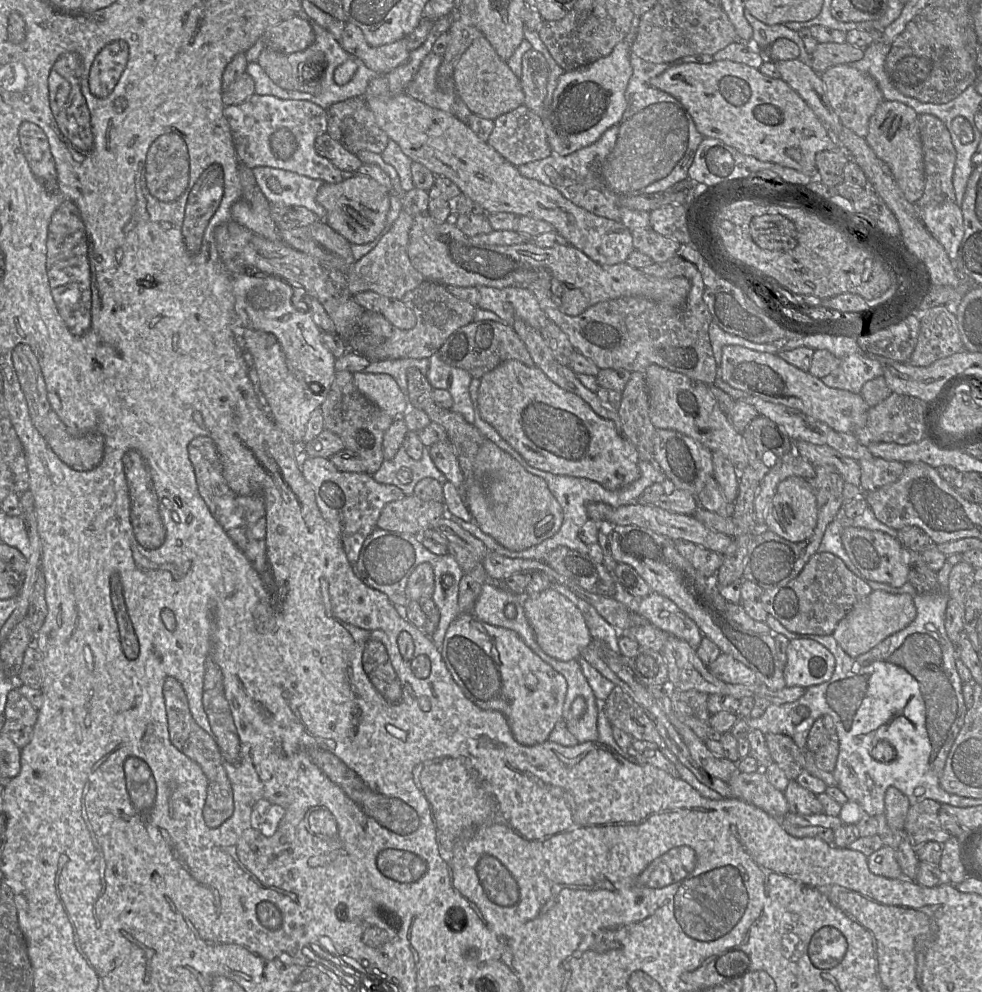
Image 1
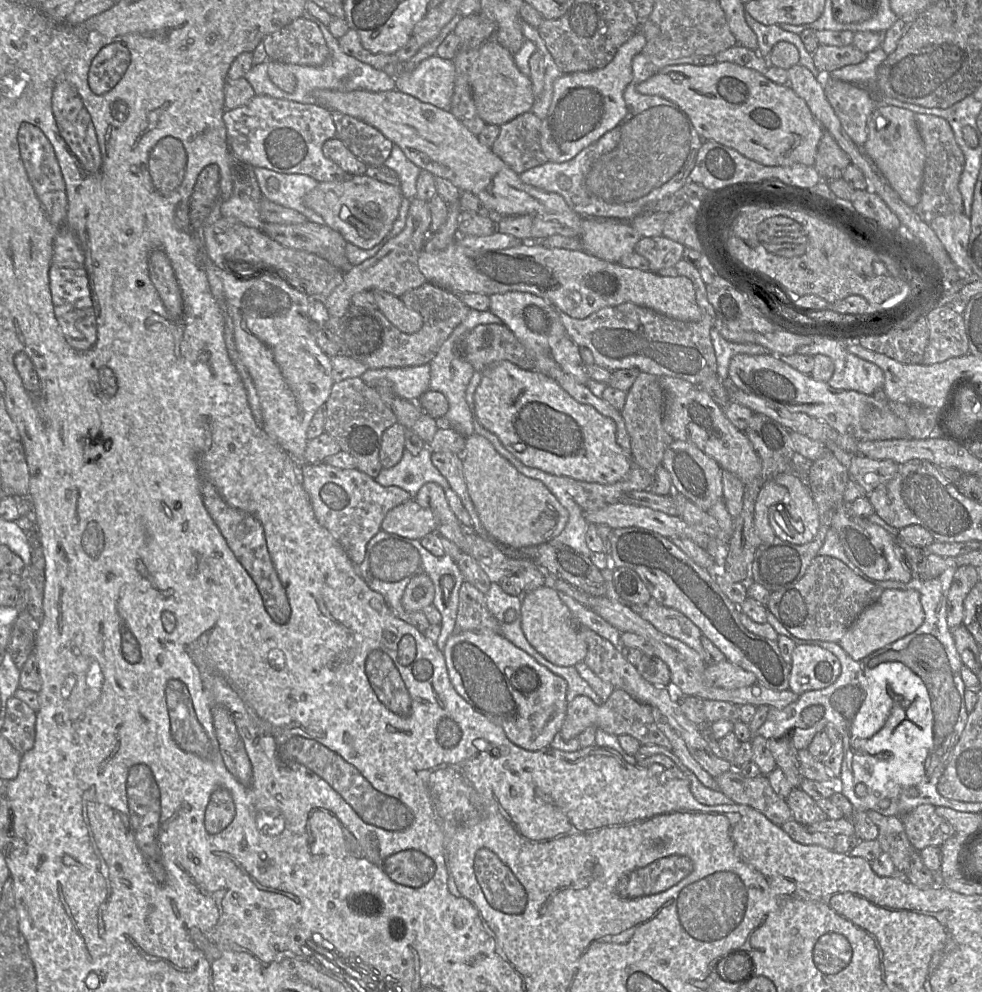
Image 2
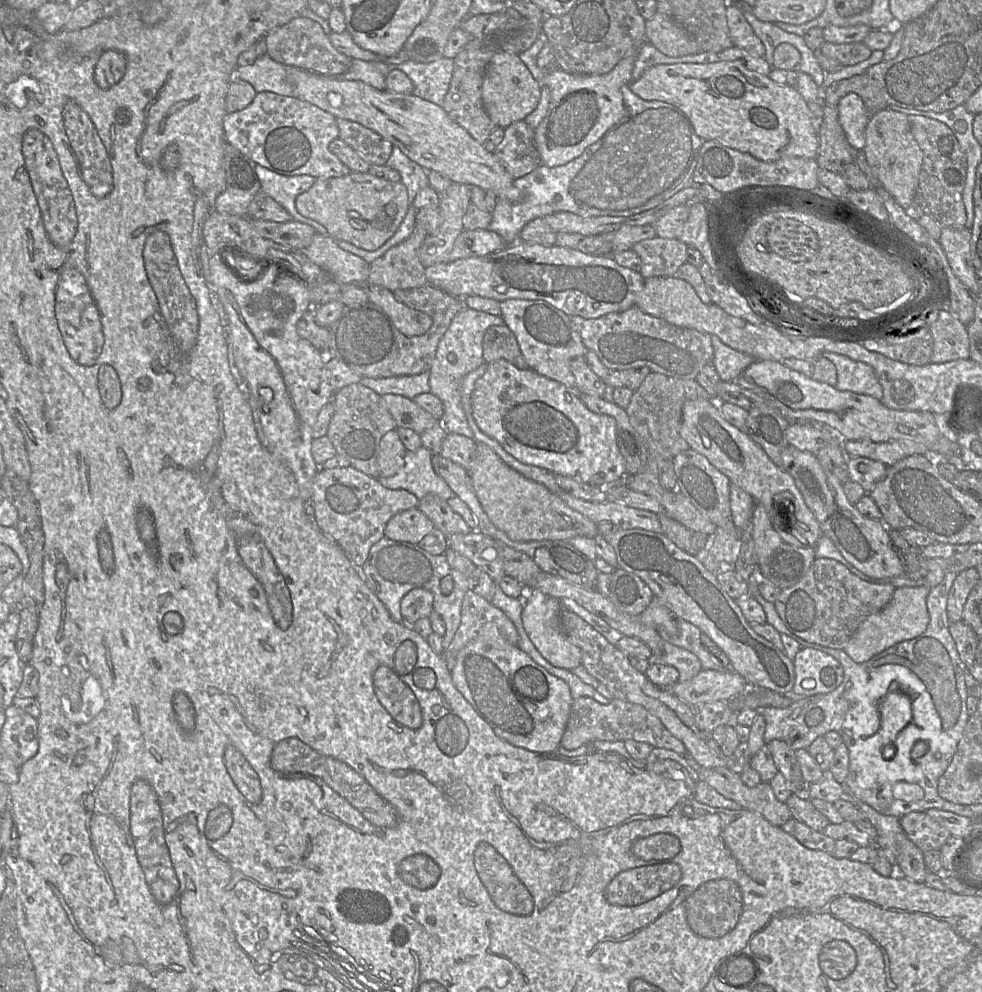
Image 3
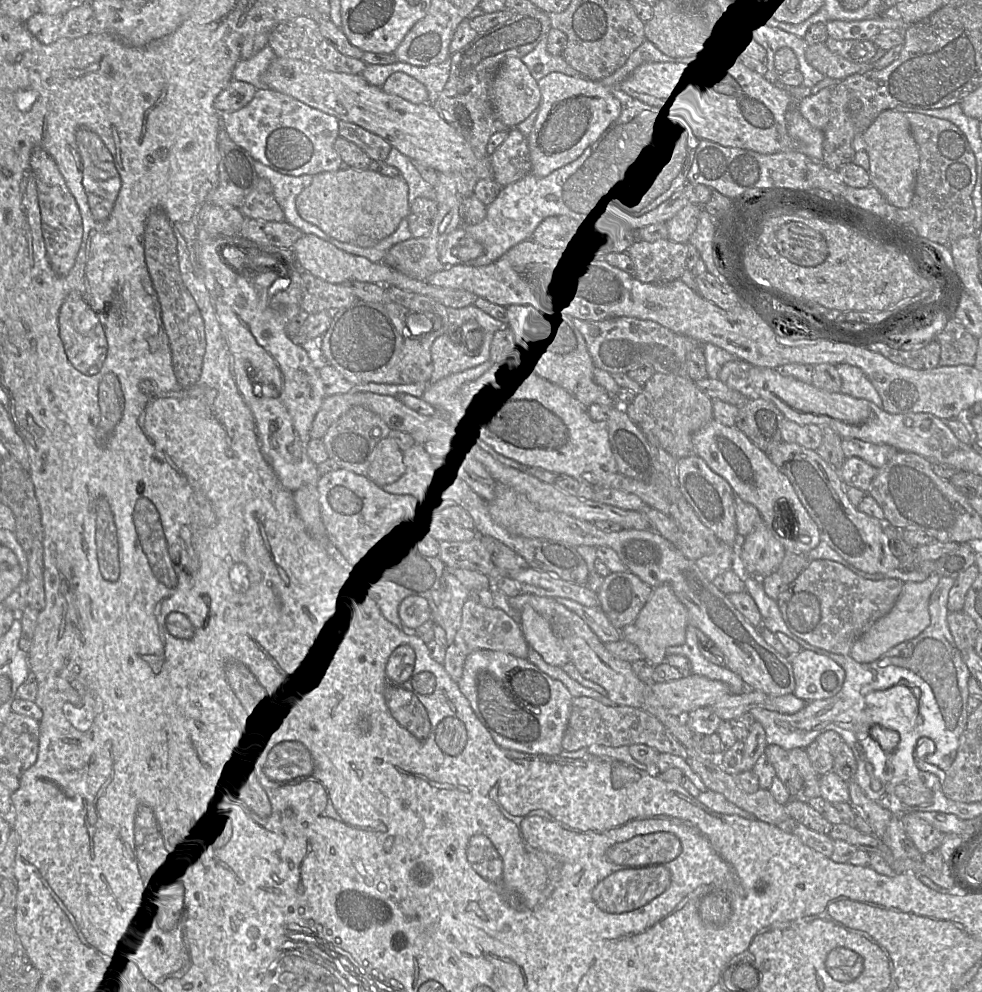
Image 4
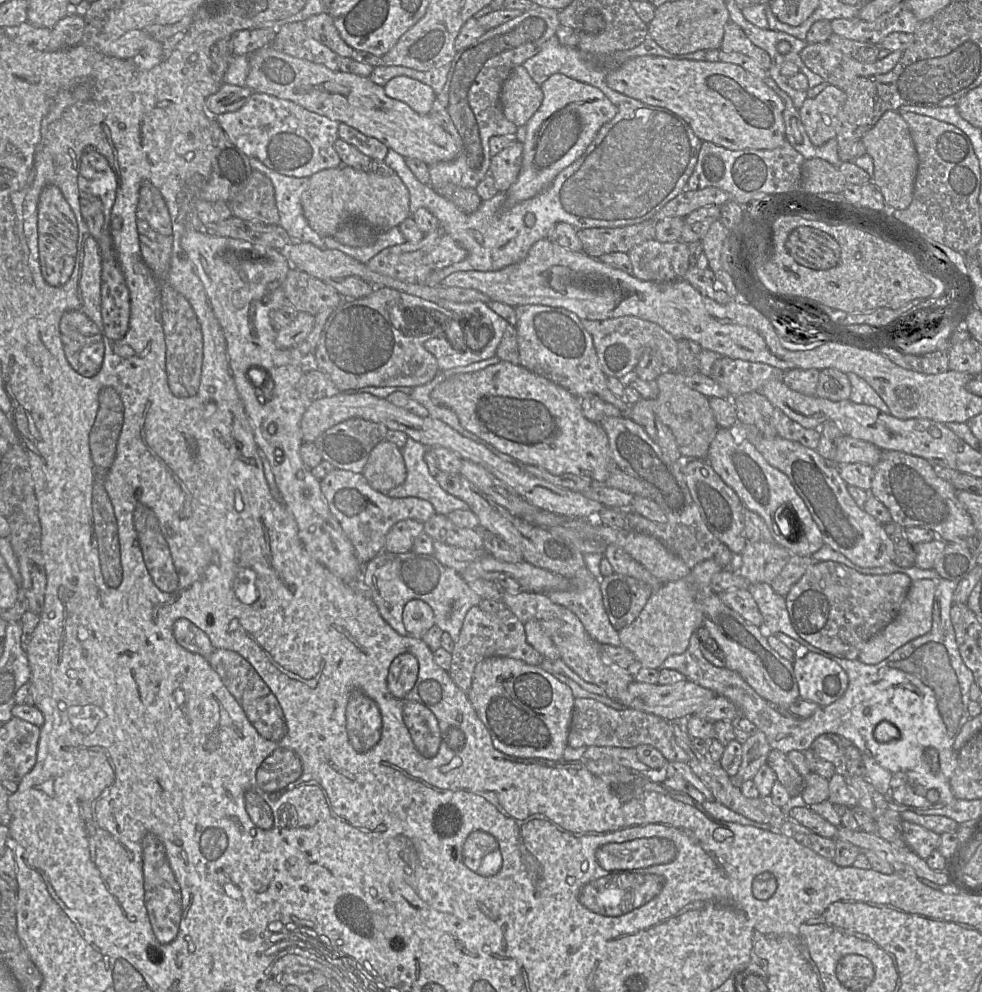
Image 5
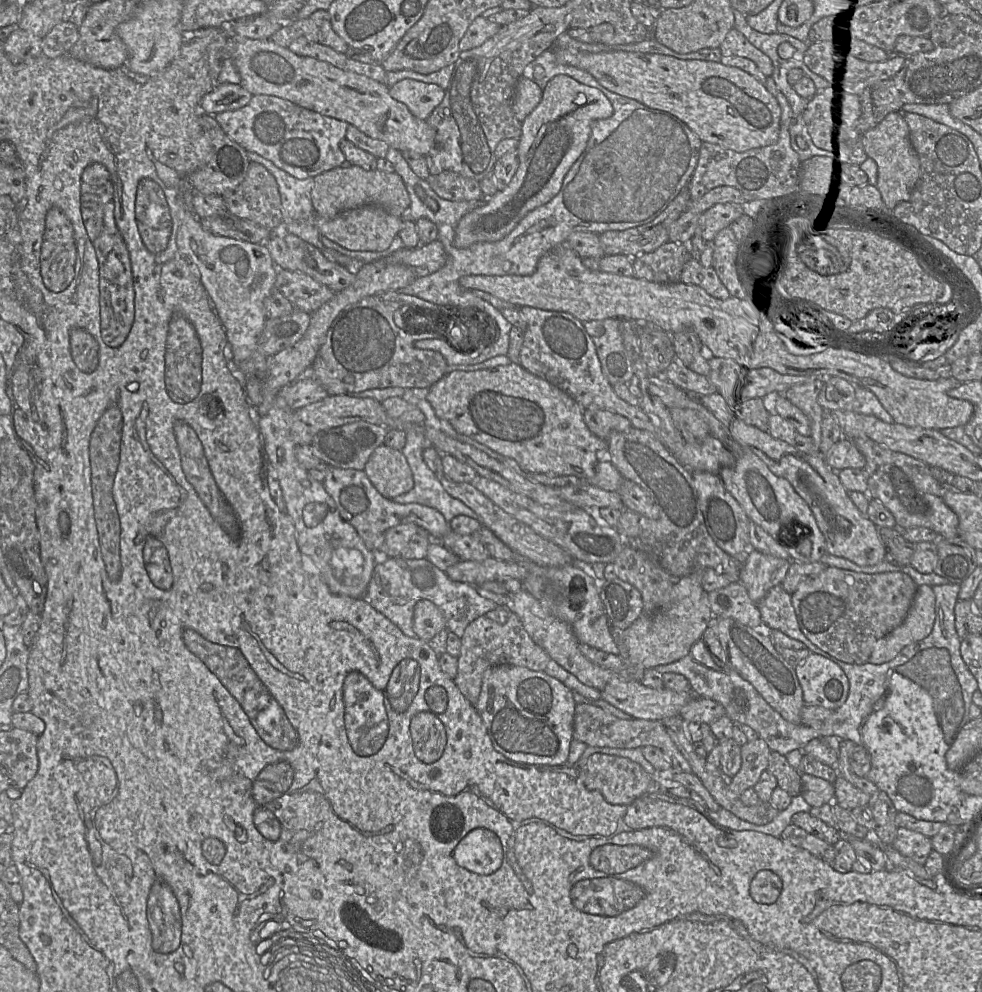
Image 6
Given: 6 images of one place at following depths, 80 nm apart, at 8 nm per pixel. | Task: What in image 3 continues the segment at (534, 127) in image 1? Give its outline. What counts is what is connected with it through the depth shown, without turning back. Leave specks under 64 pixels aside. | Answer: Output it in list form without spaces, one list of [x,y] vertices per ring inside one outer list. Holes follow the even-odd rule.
[[[524,120],[510,124],[504,131],[503,140],[493,153],[513,179],[532,172],[542,164],[534,139],[534,129]]]

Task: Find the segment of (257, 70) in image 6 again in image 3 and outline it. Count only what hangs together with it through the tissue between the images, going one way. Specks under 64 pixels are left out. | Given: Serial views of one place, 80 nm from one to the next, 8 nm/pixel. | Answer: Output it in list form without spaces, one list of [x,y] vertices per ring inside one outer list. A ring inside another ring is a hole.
[[[287,67],[287,82],[295,98],[375,131],[425,170],[436,171],[452,182],[492,190],[497,199],[519,202],[523,198],[498,157],[454,122],[441,106],[413,94],[378,90],[362,81],[342,80],[297,67]]]

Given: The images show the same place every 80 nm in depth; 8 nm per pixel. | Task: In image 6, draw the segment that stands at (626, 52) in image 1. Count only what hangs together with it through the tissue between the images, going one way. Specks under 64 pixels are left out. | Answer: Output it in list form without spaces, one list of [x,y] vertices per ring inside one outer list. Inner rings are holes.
[[[567,75],[553,77],[543,89],[539,104],[521,123],[516,173],[505,189],[486,197],[484,204],[459,220],[454,245],[468,248],[479,242],[499,241],[530,211],[549,202],[557,195],[566,173],[584,151],[591,135],[591,123],[609,118],[613,111],[611,102],[600,90]]]

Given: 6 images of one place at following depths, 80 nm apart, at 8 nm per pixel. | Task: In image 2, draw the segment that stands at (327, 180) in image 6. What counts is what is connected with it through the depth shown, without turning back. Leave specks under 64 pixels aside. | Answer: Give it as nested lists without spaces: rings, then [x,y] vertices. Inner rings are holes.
[[[356,175],[342,181],[319,182],[304,196],[304,204],[319,214],[327,226],[361,249],[371,249],[391,231],[403,200],[400,187],[386,184],[367,175]]]

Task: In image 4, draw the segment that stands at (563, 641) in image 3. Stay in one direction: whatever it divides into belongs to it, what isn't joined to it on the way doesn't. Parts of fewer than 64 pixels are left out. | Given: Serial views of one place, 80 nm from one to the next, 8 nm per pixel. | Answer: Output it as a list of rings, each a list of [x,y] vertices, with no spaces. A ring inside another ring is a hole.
[[[531,606],[521,611],[521,628],[529,647],[538,652],[548,664],[562,667],[569,661],[568,654],[556,637],[549,621]]]

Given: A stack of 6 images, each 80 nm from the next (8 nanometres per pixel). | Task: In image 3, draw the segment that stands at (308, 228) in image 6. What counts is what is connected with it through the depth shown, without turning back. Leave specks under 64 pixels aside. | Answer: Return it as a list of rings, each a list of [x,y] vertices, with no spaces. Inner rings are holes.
[[[259,164],[256,165],[255,171],[261,189],[285,208],[293,220],[312,226],[318,234],[329,235],[323,225],[301,215],[295,205],[297,196],[307,191],[315,183],[315,177],[311,175],[286,176]]]

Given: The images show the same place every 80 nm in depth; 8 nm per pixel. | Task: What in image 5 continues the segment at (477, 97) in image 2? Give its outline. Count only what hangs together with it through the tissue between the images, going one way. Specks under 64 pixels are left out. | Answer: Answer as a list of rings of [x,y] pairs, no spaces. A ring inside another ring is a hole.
[[[514,67],[500,92],[505,117],[518,127],[525,125],[542,101],[541,87],[531,78],[525,67]]]

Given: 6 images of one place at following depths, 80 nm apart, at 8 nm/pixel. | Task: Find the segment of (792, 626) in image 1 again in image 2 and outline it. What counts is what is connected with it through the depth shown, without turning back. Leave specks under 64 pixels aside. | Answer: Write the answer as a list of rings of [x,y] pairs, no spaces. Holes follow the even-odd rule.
[[[817,555],[798,582],[770,593],[766,608],[792,635],[799,639],[839,643],[861,613],[879,600],[883,590],[880,586],[856,575],[839,559]]]

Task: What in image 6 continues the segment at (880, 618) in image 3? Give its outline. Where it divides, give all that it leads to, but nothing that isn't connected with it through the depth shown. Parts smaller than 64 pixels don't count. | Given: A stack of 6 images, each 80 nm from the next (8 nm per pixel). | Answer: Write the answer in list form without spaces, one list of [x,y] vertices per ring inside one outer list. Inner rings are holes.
[[[930,585],[918,586],[904,621],[875,643],[869,663],[879,665],[893,660],[904,647],[926,638],[933,629],[934,621],[933,588]]]

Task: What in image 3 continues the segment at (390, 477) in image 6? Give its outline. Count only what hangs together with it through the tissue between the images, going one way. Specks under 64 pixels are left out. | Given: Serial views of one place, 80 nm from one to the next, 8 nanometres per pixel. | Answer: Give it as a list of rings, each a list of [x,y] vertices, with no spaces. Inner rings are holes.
[[[396,429],[388,431],[380,440],[377,464],[379,477],[394,476],[405,464],[406,448]]]

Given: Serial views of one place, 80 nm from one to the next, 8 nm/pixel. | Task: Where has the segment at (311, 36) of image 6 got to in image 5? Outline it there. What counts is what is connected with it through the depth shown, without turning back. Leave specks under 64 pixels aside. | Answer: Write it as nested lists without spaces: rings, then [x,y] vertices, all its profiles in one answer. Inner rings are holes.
[[[328,11],[309,17],[304,24],[312,37],[337,54],[348,58],[354,55],[355,49],[341,38]]]

